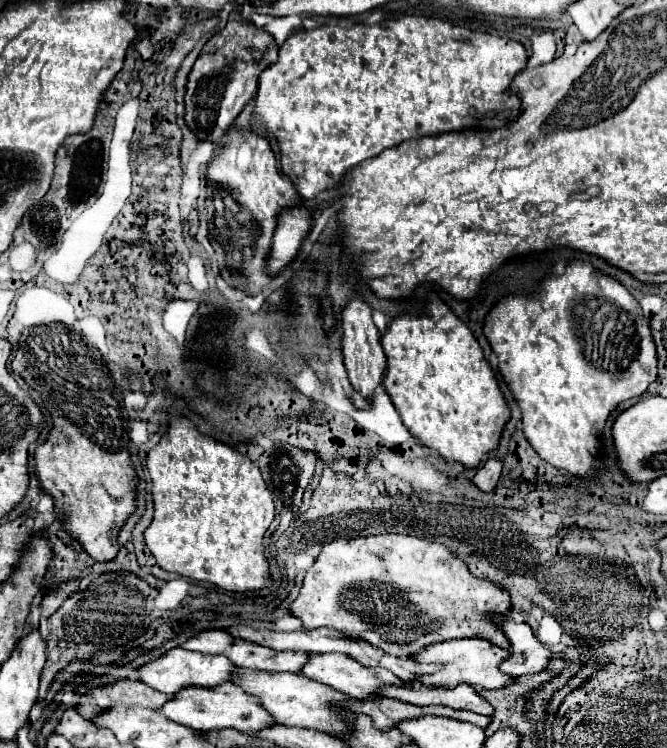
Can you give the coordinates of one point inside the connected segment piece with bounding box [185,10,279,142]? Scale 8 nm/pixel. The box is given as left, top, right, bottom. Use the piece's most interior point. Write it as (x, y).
(223, 81)

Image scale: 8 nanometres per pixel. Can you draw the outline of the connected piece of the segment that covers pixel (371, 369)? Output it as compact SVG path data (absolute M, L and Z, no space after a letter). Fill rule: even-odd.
M355 296L347 302L341 316L343 316L343 358L349 380L361 396L371 398L373 390L381 384L385 372L385 354L379 344L379 330L371 318L371 306L361 296Z

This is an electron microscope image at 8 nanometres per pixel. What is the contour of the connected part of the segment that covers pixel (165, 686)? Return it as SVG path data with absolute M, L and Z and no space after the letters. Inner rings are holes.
M173 648L173 650L165 652L163 656L157 656L155 660L137 668L137 676L147 686L151 686L159 692L165 692L165 694L173 694L179 688L187 688L187 686L215 688L221 682L229 680L231 670L233 670L233 664L225 656L205 656L201 652L189 652L189 650L183 650L183 648Z

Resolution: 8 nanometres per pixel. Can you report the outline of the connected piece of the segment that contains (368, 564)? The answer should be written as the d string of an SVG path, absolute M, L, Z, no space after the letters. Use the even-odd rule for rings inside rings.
M379 534L325 544L315 564L307 570L299 598L291 604L289 612L301 620L305 630L327 626L343 636L363 638L387 654L409 656L411 652L417 652L433 642L451 638L485 638L493 640L493 644L501 648L509 648L505 634L489 620L491 612L507 614L509 608L511 600L507 590L469 574L465 562L455 558L443 544L403 534ZM407 616L417 624L407 624Z

